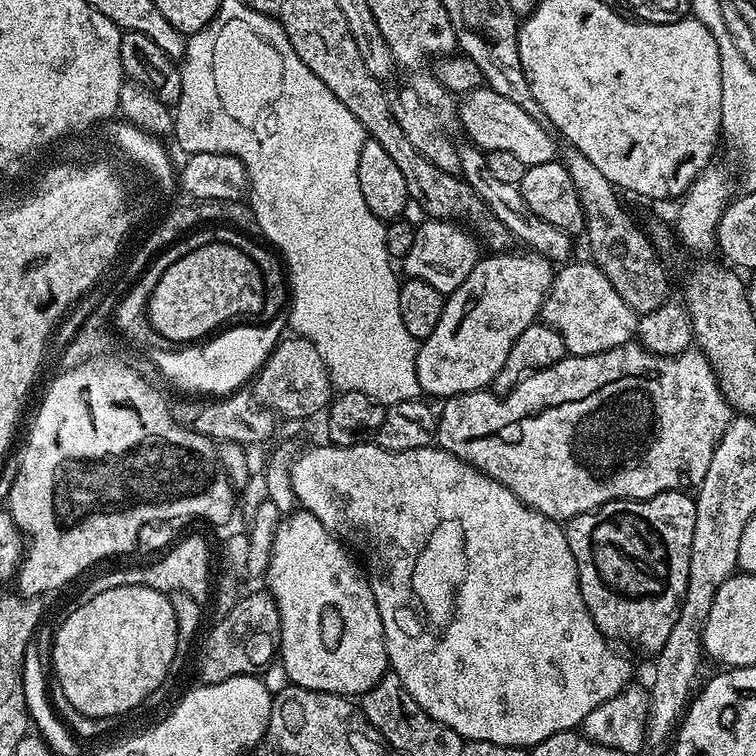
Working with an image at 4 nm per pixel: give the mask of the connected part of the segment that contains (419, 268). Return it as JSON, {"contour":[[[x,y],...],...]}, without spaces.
{"contour":[[[428,218],[423,222],[424,225],[415,229],[414,244],[402,259],[402,265],[411,279],[430,282],[434,290],[451,294],[466,282],[470,270],[474,270],[477,260],[481,259],[481,245],[467,228],[451,220]]]}

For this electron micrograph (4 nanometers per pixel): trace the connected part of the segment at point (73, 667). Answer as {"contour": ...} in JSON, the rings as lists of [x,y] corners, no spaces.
{"contour":[[[118,586],[110,590],[102,590],[97,596],[89,596],[83,601],[64,621],[60,624],[60,629],[56,632],[56,641],[52,644],[52,668],[55,679],[60,681],[62,693],[70,700],[75,710],[82,714],[93,716],[94,718],[106,718],[107,716],[123,717],[123,712],[128,712],[131,708],[136,708],[164,679],[168,676],[168,671],[173,671],[175,662],[176,643],[178,642],[178,624],[175,622],[174,607],[171,606],[169,597],[158,590],[150,590],[150,586]]]}

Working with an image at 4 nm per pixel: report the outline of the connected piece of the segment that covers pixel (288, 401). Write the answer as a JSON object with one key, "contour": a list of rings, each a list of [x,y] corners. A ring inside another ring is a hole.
{"contour":[[[295,334],[280,340],[251,381],[250,391],[261,408],[269,408],[285,421],[299,422],[304,422],[307,416],[316,416],[319,412],[321,415],[334,396],[332,378],[318,350],[309,340]]]}

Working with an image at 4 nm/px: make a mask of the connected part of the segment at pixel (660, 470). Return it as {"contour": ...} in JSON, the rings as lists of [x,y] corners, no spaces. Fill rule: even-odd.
{"contour":[[[629,342],[622,345],[620,348],[612,348],[609,352],[602,352],[602,358],[590,358],[586,356],[586,362],[566,362],[568,363],[568,370],[564,370],[562,366],[556,365],[556,372],[562,372],[562,374],[541,374],[540,378],[533,378],[532,384],[538,384],[536,386],[536,396],[538,400],[532,400],[530,402],[530,386],[526,386],[526,396],[524,396],[524,404],[528,404],[526,408],[536,408],[542,404],[542,398],[544,402],[550,402],[550,406],[554,406],[554,412],[548,416],[548,420],[552,420],[550,428],[548,428],[548,436],[546,440],[542,438],[542,444],[540,448],[536,450],[526,450],[520,454],[520,416],[522,416],[522,400],[520,400],[520,392],[516,387],[511,388],[510,391],[503,394],[497,394],[492,390],[481,390],[478,392],[463,392],[457,396],[449,396],[443,401],[444,409],[439,409],[438,423],[436,425],[436,438],[435,443],[446,449],[450,454],[454,454],[459,460],[464,460],[467,464],[478,469],[479,472],[484,475],[494,478],[498,482],[502,482],[502,486],[506,486],[518,497],[518,499],[524,501],[526,506],[530,506],[534,510],[538,510],[544,516],[549,516],[551,520],[557,522],[567,522],[573,520],[578,514],[586,514],[592,512],[596,508],[601,508],[606,502],[614,502],[615,500],[649,500],[654,498],[658,494],[663,492],[678,492],[681,490],[695,489],[702,482],[702,478],[706,478],[706,470],[710,470],[710,458],[714,454],[714,450],[718,446],[718,442],[724,436],[724,431],[728,429],[728,421],[732,419],[734,412],[733,409],[728,407],[728,400],[722,394],[720,389],[720,383],[716,380],[716,372],[712,369],[712,364],[704,353],[699,350],[685,350],[678,353],[676,356],[659,356],[656,352],[650,352],[647,348],[641,346],[636,342]],[[546,376],[552,376],[556,378],[556,392],[552,392],[550,396],[550,386],[542,384],[546,382]],[[572,382],[574,382],[574,400],[576,402],[566,402],[562,404],[560,400],[560,394],[570,394],[568,400],[572,400]]]}

